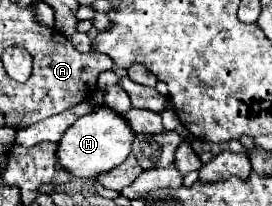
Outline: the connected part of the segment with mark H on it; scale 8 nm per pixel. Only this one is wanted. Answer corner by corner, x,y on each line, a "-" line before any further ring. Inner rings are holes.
99,108
93,114
79,118
65,132
63,140
59,140
57,146
57,162
61,168
77,178
97,178
99,174
119,166
131,154
133,138
133,130
129,130
129,124
117,112
109,108

